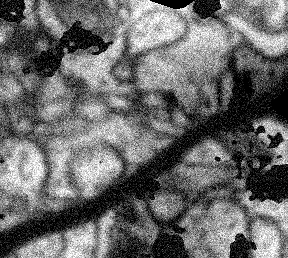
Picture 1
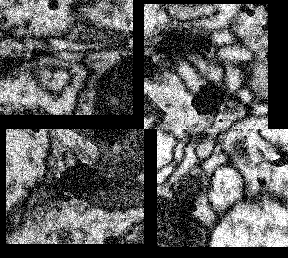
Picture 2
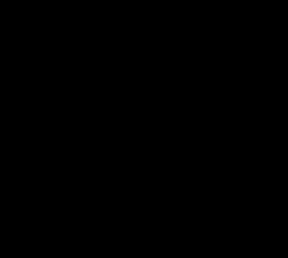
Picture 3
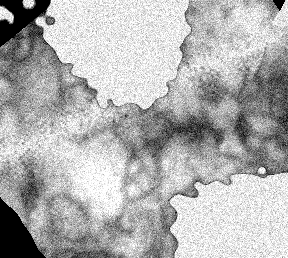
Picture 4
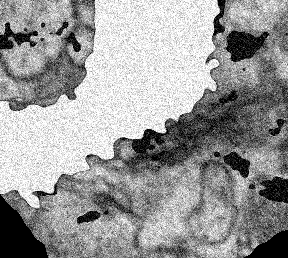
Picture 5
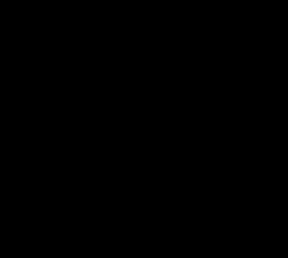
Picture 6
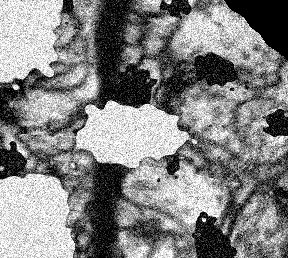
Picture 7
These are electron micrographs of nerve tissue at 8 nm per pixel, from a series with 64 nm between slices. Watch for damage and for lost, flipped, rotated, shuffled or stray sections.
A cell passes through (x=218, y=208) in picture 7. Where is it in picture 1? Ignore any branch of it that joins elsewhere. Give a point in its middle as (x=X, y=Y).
(x=92, y=173)

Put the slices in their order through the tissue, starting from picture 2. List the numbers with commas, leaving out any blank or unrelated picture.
2, 5, 1, 4, 7

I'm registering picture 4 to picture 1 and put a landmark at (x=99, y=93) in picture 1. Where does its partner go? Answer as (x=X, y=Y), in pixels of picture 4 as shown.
(x=155, y=229)

